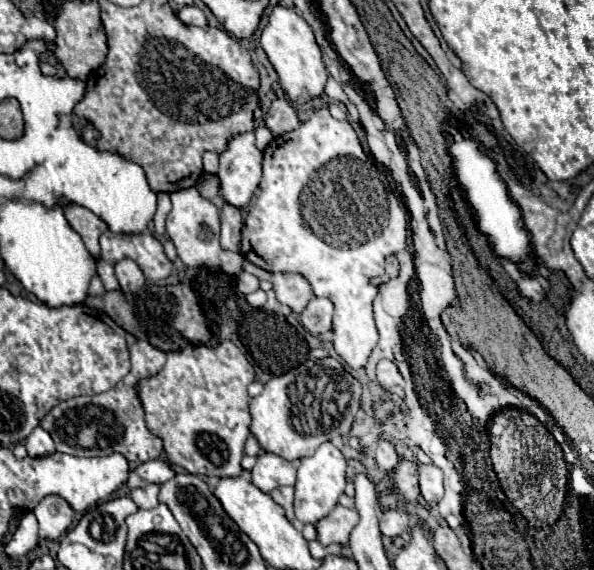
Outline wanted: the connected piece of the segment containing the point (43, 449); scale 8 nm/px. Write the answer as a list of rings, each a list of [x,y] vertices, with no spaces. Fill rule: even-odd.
[[[37,427],[27,439],[25,439],[25,447],[29,457],[43,457],[43,455],[51,455],[55,453],[55,443],[49,437],[49,433],[43,427]]]

